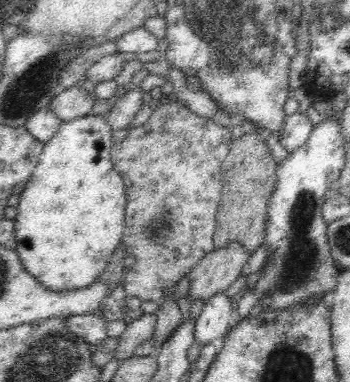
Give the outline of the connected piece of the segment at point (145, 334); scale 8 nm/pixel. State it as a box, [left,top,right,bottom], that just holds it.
[115,312,156,360]

